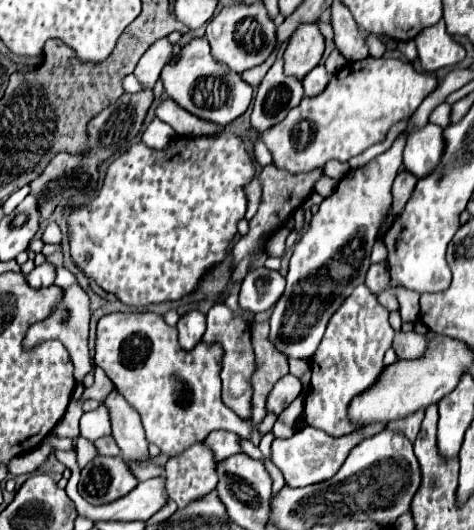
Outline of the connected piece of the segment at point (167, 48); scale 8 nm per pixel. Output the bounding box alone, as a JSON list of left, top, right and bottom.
[134,38,172,88]

